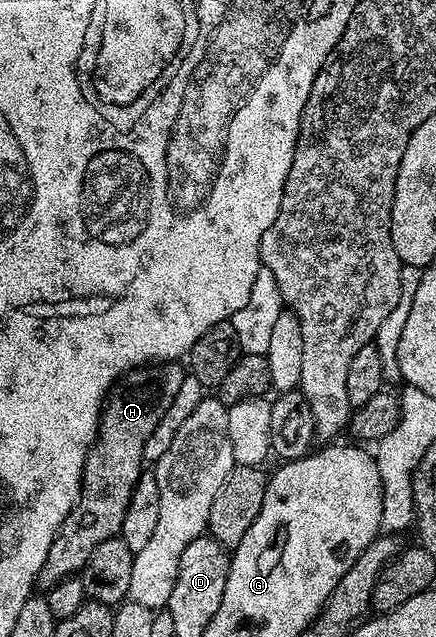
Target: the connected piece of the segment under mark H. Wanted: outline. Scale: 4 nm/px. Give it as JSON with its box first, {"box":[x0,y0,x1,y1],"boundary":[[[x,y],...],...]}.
{"box":[39,362,185,589],"boundary":[[[179,362],[144,364],[142,368],[126,372],[111,387],[103,401],[103,413],[99,415],[99,434],[87,451],[79,497],[65,522],[61,522],[53,546],[49,546],[49,554],[45,554],[45,566],[39,571],[40,589],[52,588],[65,577],[82,573],[89,554],[93,554],[101,542],[122,533],[129,498],[145,471],[145,442],[149,434],[157,430],[165,410],[173,406],[173,398],[177,398],[177,389],[185,375],[181,365]]]}

